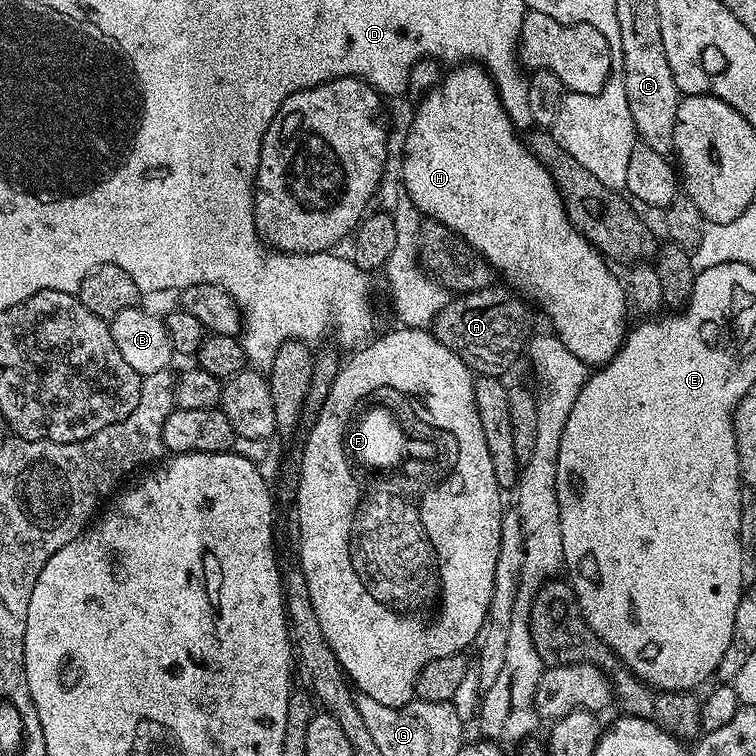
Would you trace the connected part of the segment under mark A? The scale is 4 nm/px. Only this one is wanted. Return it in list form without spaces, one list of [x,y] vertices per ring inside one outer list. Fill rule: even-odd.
[[[493,286],[449,299],[430,325],[435,340],[442,342],[469,370],[482,376],[503,377],[504,372],[510,371],[516,359],[521,359],[533,331],[529,301],[514,294],[511,287],[503,287]]]

